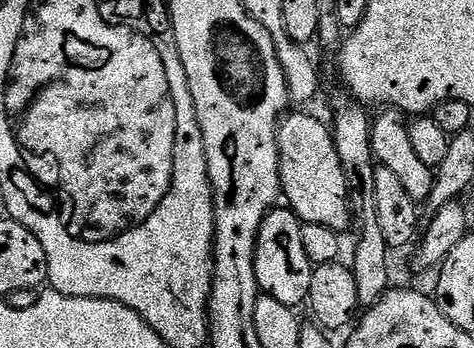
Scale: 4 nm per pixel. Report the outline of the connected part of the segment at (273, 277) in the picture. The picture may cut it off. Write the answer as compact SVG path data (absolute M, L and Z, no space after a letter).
M287 207L272 209L260 228L254 259L254 271L261 294L278 299L278 303L286 303L293 307L303 306L310 295L313 268L312 261L306 255L306 247L302 244L300 218Z

